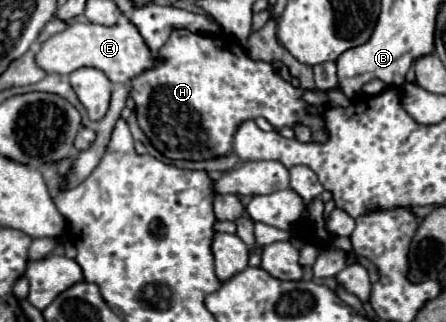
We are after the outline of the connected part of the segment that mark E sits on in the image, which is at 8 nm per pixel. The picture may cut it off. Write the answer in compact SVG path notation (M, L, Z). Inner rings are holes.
M121 17L119 23L111 27L95 23L67 25L65 31L49 37L37 53L37 65L47 73L55 71L61 75L69 75L79 67L95 67L101 69L113 83L127 83L139 77L143 71L161 65L163 61L163 57L147 49L147 43L143 41L141 33L135 29L135 25L131 25L131 21L127 21L127 17Z

